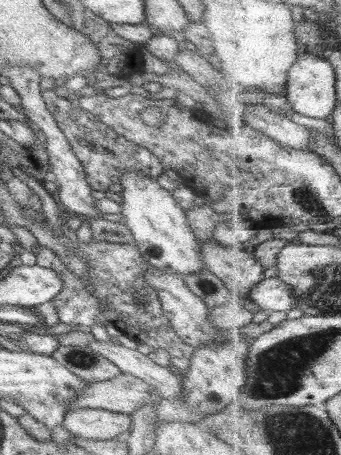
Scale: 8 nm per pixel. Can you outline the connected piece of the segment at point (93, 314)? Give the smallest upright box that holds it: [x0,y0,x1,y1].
[19,206,194,374]

